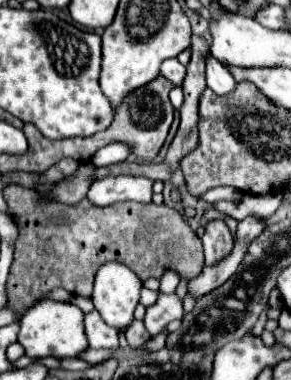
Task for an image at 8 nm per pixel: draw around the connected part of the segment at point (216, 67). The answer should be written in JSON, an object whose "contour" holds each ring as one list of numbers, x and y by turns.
{"contour":[[207,54,205,58,205,64,207,64,207,86,215,92,215,94,229,94,233,88,235,88,235,80,233,76,229,74,229,70,211,54]]}

